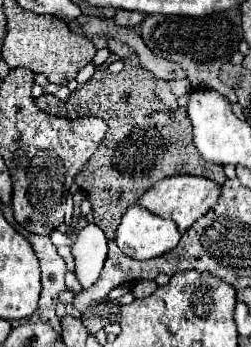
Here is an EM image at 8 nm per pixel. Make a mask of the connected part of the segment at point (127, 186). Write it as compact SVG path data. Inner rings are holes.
M132 53L128 57L122 59L124 63L124 69L120 73L110 73L108 71L108 65L112 61L116 61L120 57L112 55L108 63L96 67L96 73L94 77L84 83L84 85L78 85L76 91L70 93L70 97L66 101L60 101L58 97L54 95L40 95L36 97L36 105L46 111L48 115L56 115L56 117L66 117L66 119L78 119L78 117L102 117L106 123L108 123L108 131L106 131L106 139L102 141L100 149L90 157L90 161L82 167L82 171L78 173L78 177L74 179L76 185L80 189L86 191L86 197L90 199L90 205L92 205L92 213L94 213L94 223L106 233L108 239L114 239L116 237L116 227L120 223L120 217L126 213L126 209L130 205L136 203L136 199L150 187L154 185L156 181L164 179L164 177L172 177L172 175L200 175L200 177L208 177L212 181L216 181L218 185L222 185L226 181L226 175L224 175L224 169L222 167L216 167L214 163L202 159L198 155L198 149L194 147L192 139L190 139L190 121L186 119L186 111L182 107L178 107L176 111L170 111L166 105L162 105L154 93L154 75L150 71L146 71L140 63L138 63L138 57ZM152 111L166 111L170 117L172 117L172 125L170 127L156 127L152 121L150 121L150 113Z

